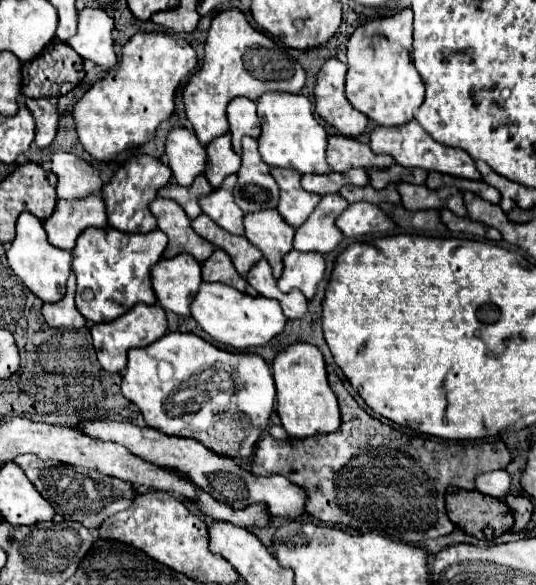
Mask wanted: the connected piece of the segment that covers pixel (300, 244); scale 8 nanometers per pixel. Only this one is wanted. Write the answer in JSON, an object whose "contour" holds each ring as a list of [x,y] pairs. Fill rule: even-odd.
{"contour":[[[324,195],[308,221],[296,229],[294,249],[302,253],[332,253],[344,239],[342,231],[334,225],[336,217],[348,207],[348,201],[336,195]]]}

